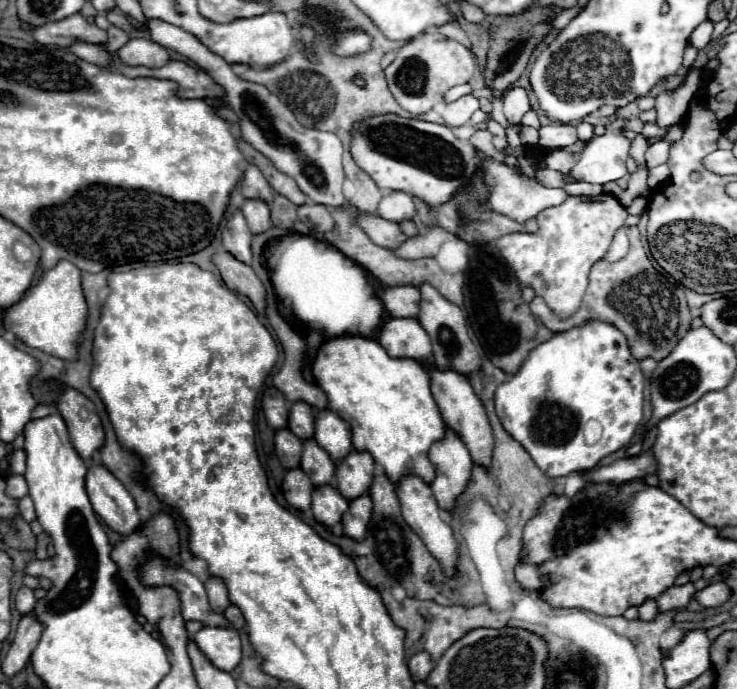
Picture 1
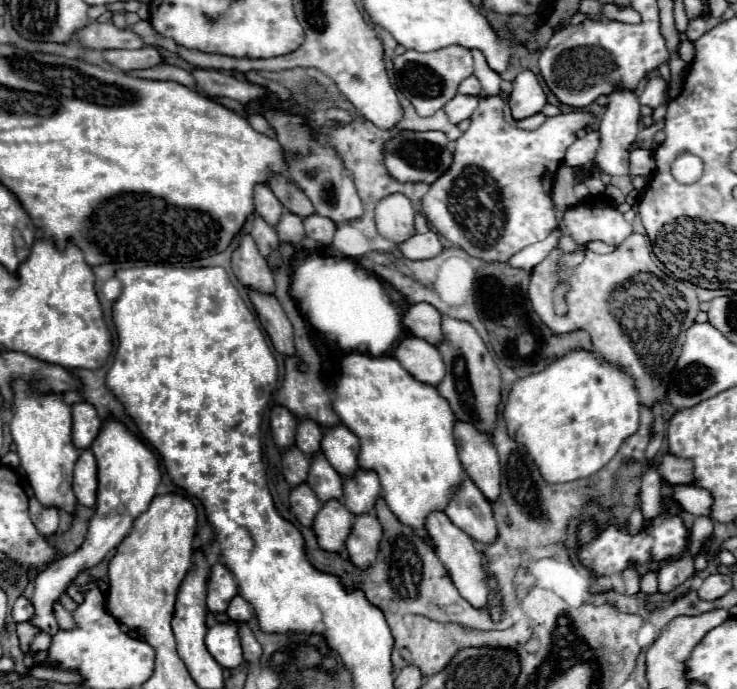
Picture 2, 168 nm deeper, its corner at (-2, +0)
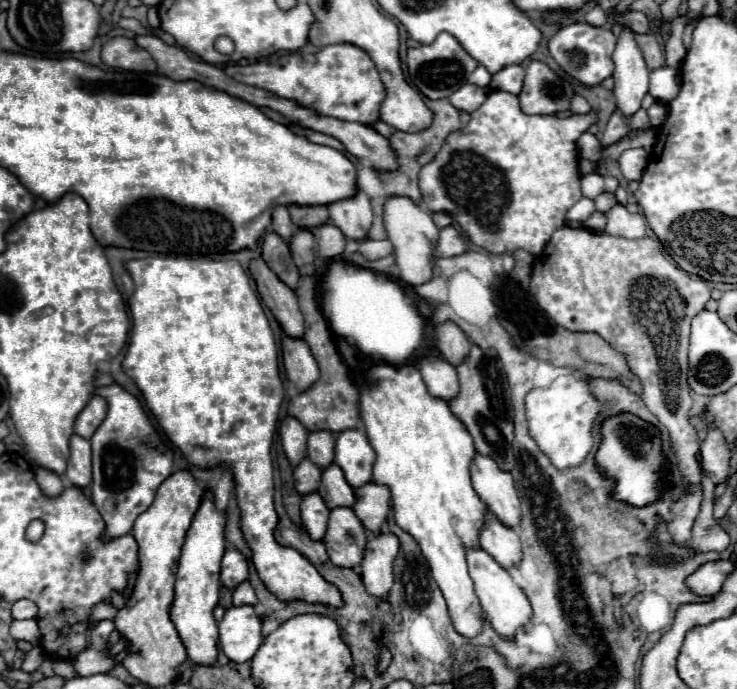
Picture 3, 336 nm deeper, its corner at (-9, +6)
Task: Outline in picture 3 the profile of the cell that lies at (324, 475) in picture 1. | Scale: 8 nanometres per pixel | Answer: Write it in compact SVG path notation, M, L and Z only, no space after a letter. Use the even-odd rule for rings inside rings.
M330 464L322 472L322 486L320 486L318 494L324 498L324 502L330 510L340 508L340 506L352 508L354 502L356 502L352 486L346 482L342 470L336 464Z

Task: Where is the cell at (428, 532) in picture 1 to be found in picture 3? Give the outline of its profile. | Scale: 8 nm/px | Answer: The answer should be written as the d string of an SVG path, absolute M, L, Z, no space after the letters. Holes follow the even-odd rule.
M482 548L478 550L468 550L468 568L470 568L470 576L474 580L474 590L476 590L476 596L480 598L480 604L482 608L486 610L488 614L488 620L492 624L492 628L500 634L500 638L504 640L514 640L516 638L516 632L528 624L532 620L532 606L526 598L526 594L516 586L516 582L512 580L512 576L502 568L498 566L492 556L488 552L484 552Z

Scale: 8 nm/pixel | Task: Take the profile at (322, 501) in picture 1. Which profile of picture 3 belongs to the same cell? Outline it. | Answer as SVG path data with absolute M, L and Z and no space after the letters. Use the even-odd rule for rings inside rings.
M334 508L330 512L324 546L332 564L340 568L356 568L364 558L368 534L352 508Z

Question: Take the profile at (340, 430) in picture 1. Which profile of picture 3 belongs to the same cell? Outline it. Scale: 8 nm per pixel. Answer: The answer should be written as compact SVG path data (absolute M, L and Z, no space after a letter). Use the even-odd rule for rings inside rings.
M344 430L336 436L334 462L344 470L344 478L352 488L372 482L372 464L376 454L362 430Z

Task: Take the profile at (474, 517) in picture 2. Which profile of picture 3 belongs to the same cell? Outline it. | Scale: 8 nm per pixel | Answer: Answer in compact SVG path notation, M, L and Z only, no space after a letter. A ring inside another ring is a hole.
M486 510L486 524L480 532L480 546L506 570L522 562L522 546L518 532L500 524L490 510Z

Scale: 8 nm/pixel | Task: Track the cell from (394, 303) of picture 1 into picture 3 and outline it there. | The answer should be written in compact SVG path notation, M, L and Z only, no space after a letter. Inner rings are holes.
M454 322L436 326L436 334L440 336L438 350L444 356L444 360L450 362L452 366L460 366L460 362L464 362L464 358L468 356L468 350L470 350L470 342L468 342L466 334Z

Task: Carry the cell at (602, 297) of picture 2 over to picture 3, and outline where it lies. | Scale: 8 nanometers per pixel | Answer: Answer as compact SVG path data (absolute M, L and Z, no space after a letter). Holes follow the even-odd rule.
M562 226L552 234L546 248L534 258L532 268L532 296L536 298L538 306L562 328L572 332L594 332L602 336L612 348L628 356L628 364L632 372L642 380L644 392L642 400L650 408L656 418L668 426L672 436L672 446L676 450L680 470L688 482L692 482L692 490L676 504L672 504L674 520L668 524L668 534L674 538L676 544L688 544L692 538L692 526L700 512L702 502L702 484L700 484L700 468L696 462L696 452L700 446L698 430L690 422L690 386L686 380L688 374L688 336L690 336L690 320L704 310L706 302L710 300L710 288L702 278L696 278L680 266L676 266L674 258L664 250L660 240L654 238L640 238L628 240L610 234L596 234L588 228L572 228Z

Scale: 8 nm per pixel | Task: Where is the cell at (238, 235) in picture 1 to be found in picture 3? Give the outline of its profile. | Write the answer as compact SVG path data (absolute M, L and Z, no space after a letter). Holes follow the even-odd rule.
M262 258L254 260L250 264L250 270L252 270L256 288L264 300L264 304L276 316L284 334L290 338L302 338L304 336L304 316L300 314L298 300L292 294L292 290L284 282L280 282L280 278L276 278L276 274L272 274L272 270L268 270L268 266Z

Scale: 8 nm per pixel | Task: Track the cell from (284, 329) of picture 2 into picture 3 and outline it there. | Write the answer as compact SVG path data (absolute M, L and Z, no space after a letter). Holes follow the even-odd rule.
M284 336L282 360L286 376L296 386L298 392L308 390L318 380L318 364L312 358L308 344L304 340L292 340Z

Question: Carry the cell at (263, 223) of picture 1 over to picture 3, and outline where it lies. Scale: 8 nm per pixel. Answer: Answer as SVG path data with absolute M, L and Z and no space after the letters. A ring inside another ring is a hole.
M268 232L268 234L264 236L262 258L264 258L264 262L268 264L268 268L270 268L272 272L276 272L276 276L278 276L286 286L290 286L292 290L296 290L296 284L298 284L298 280L300 280L300 274L298 274L296 264L292 262L288 244L286 244L278 234Z

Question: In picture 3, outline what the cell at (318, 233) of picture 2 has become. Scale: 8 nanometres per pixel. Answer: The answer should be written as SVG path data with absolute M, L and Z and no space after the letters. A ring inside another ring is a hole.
M324 224L324 226L318 226L316 230L314 230L314 238L316 238L316 242L318 242L318 254L322 256L322 258L336 258L336 256L340 256L342 252L344 252L344 246L346 246L346 238L344 238L344 234L336 228L336 226L332 226L332 224Z

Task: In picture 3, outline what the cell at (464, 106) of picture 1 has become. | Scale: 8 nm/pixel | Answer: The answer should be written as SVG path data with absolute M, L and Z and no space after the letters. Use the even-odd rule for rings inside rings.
M464 84L464 86L460 86L460 90L456 90L450 96L450 102L458 110L474 112L484 102L486 96L488 96L488 88L480 88L476 84Z

